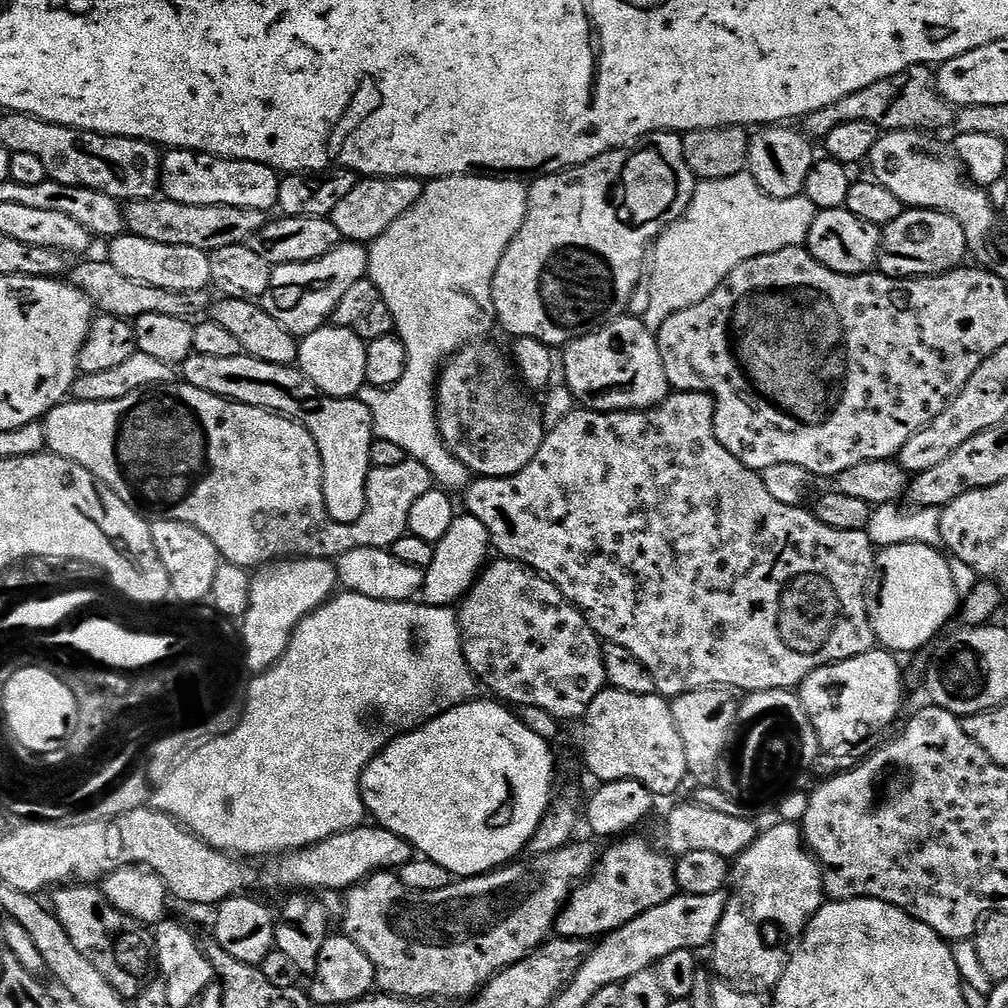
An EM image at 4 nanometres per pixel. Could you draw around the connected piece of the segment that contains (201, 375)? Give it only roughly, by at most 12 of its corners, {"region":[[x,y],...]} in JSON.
{"region":[[187,356],[182,380],[310,430],[324,509],[366,510],[370,410],[299,367]]}

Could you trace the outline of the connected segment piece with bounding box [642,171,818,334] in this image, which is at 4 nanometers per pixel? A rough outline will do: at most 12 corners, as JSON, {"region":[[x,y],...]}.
{"region":[[747,171],[699,181],[650,252],[654,334],[750,258],[807,245],[817,211]]}

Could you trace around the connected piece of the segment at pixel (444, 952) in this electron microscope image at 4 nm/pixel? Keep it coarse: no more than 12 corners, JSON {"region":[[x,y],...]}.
{"region":[[573,842],[409,890],[347,889],[381,993],[467,1001],[549,939],[592,871]]}

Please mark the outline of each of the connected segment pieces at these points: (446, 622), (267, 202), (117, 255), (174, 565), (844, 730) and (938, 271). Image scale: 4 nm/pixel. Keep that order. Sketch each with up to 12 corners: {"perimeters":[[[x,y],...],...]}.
{"perimeters":[[[344,590],[151,807],[271,858],[475,700],[451,607]],[[172,150],[163,195],[190,206],[271,213],[281,173]],[[131,234],[111,237],[114,270],[162,290],[212,283],[210,255]],[[151,521],[171,595],[212,595],[220,552],[194,526]],[[877,646],[814,670],[798,695],[828,754],[896,720],[904,676]],[[908,208],[883,225],[885,276],[941,276],[970,249],[950,214]]]}

